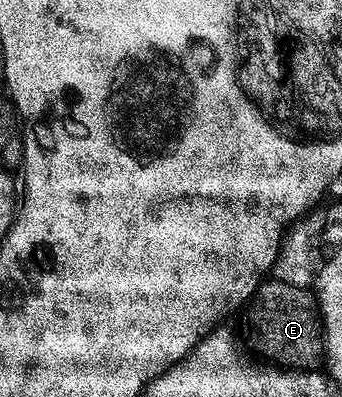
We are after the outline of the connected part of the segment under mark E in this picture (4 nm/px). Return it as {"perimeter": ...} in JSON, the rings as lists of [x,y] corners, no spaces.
{"perimeter":[[[271,277],[269,280],[263,281],[258,287],[258,291],[254,293],[253,298],[248,303],[248,311],[250,310],[250,334],[254,337],[254,346],[262,354],[267,354],[271,363],[277,364],[283,368],[291,370],[318,370],[323,365],[326,356],[326,335],[322,325],[322,312],[318,308],[317,297],[307,287],[297,286],[296,284],[284,284],[279,278]]]}

